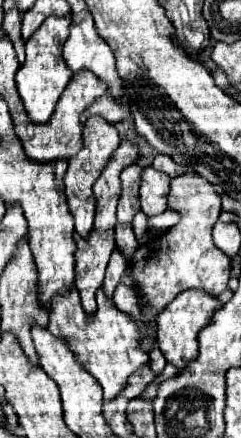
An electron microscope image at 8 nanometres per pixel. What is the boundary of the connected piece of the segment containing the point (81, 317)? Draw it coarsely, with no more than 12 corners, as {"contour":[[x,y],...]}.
{"contour":[[75,287],[51,301],[47,329],[99,381],[105,403],[149,363],[135,321],[103,289],[95,317]]}

